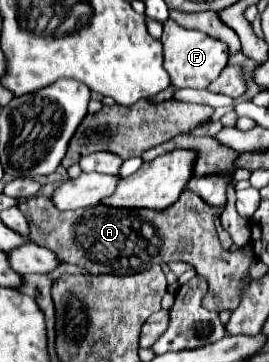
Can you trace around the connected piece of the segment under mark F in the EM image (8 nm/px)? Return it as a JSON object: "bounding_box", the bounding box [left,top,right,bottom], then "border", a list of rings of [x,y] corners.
{"bounding_box":[162,20,228,90],"border":[[[170,20],[164,22],[162,46],[164,46],[164,68],[170,74],[172,86],[176,86],[176,88],[204,90],[218,78],[218,74],[228,64],[226,44],[222,44],[198,30],[180,28],[176,22],[170,22]]]}

